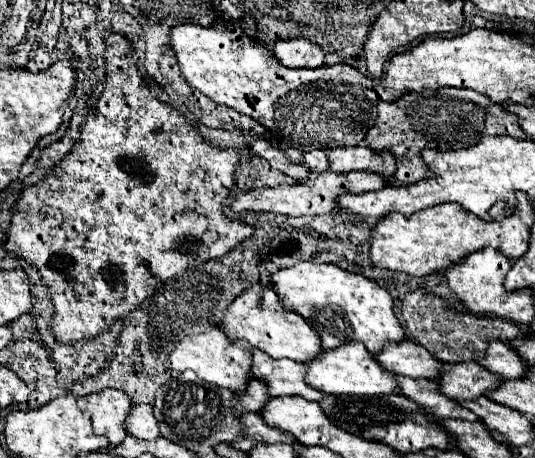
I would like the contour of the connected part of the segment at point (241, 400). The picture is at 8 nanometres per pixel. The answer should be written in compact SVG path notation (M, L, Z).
M252 378L248 382L248 388L244 390L244 394L238 394L238 398L234 400L234 412L238 412L238 416L242 416L246 412L260 412L268 404L268 400L270 400L270 396L268 396L264 382Z

